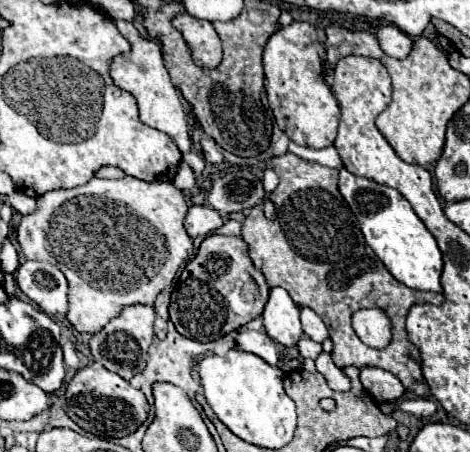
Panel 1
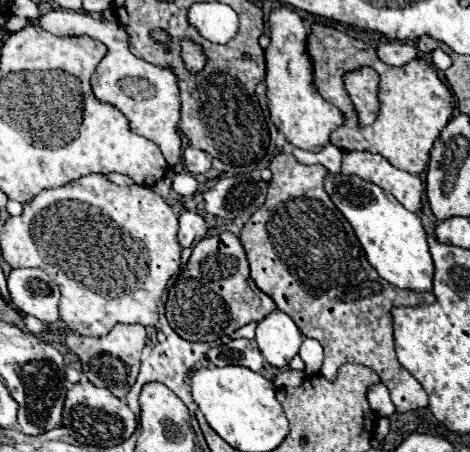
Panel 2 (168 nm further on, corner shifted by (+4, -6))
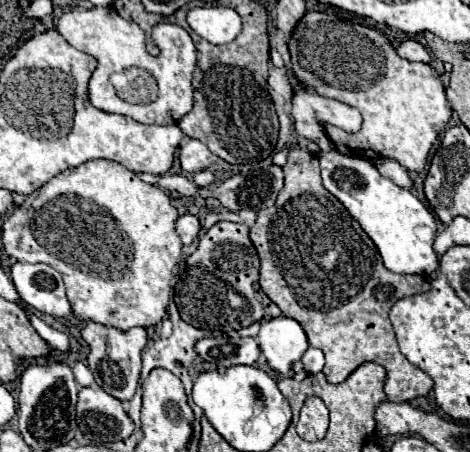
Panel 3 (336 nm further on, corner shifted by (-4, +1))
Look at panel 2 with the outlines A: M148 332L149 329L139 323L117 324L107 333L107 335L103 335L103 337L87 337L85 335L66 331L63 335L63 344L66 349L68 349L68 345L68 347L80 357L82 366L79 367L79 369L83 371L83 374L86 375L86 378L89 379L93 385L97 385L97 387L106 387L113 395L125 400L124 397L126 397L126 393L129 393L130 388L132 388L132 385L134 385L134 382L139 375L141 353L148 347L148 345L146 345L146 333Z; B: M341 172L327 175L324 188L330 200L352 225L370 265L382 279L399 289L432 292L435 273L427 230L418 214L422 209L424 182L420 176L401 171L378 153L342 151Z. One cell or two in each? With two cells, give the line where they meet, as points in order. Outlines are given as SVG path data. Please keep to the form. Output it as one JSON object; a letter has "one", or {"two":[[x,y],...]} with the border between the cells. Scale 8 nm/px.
{"A":"one","B":{"two":[[340,172],[347,175],[354,174],[377,184],[393,194],[409,210],[417,214]]}}

